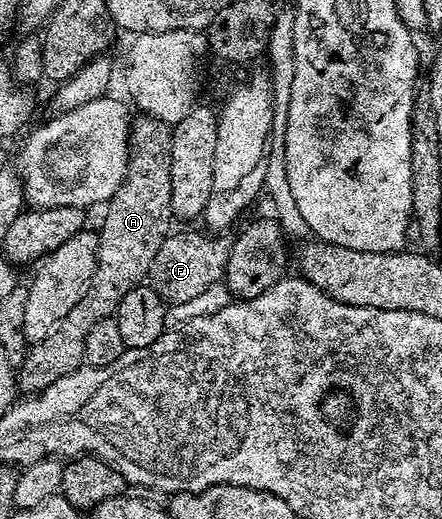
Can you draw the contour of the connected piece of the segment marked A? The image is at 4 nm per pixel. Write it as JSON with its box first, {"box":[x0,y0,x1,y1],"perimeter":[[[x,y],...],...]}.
{"box":[16,118,172,394],"perimeter":[[[142,118],[142,132],[144,134],[136,134],[136,125],[130,125],[130,157],[128,158],[128,166],[126,167],[126,177],[124,182],[116,190],[116,194],[111,196],[108,203],[105,205],[106,217],[102,220],[102,232],[97,233],[98,238],[98,261],[96,262],[96,270],[92,274],[89,284],[82,291],[80,302],[76,302],[76,306],[72,306],[72,310],[68,310],[68,314],[64,314],[64,318],[60,318],[60,322],[55,328],[47,334],[46,337],[38,344],[33,345],[29,350],[30,353],[26,356],[26,361],[23,362],[22,368],[17,369],[16,384],[19,389],[23,388],[23,393],[37,394],[43,392],[48,386],[52,386],[52,382],[56,382],[60,378],[64,378],[69,372],[75,372],[78,368],[83,367],[86,355],[84,354],[84,342],[88,338],[88,330],[92,330],[92,326],[96,326],[96,322],[100,322],[106,316],[114,316],[118,310],[120,298],[124,298],[124,294],[128,294],[128,290],[139,287],[149,277],[150,267],[152,266],[152,258],[156,258],[156,250],[160,250],[160,246],[167,238],[168,229],[166,229],[166,216],[170,212],[170,199],[172,198],[172,182],[170,181],[170,138],[172,135],[171,125],[165,124],[163,120],[155,120],[153,118]]]}

